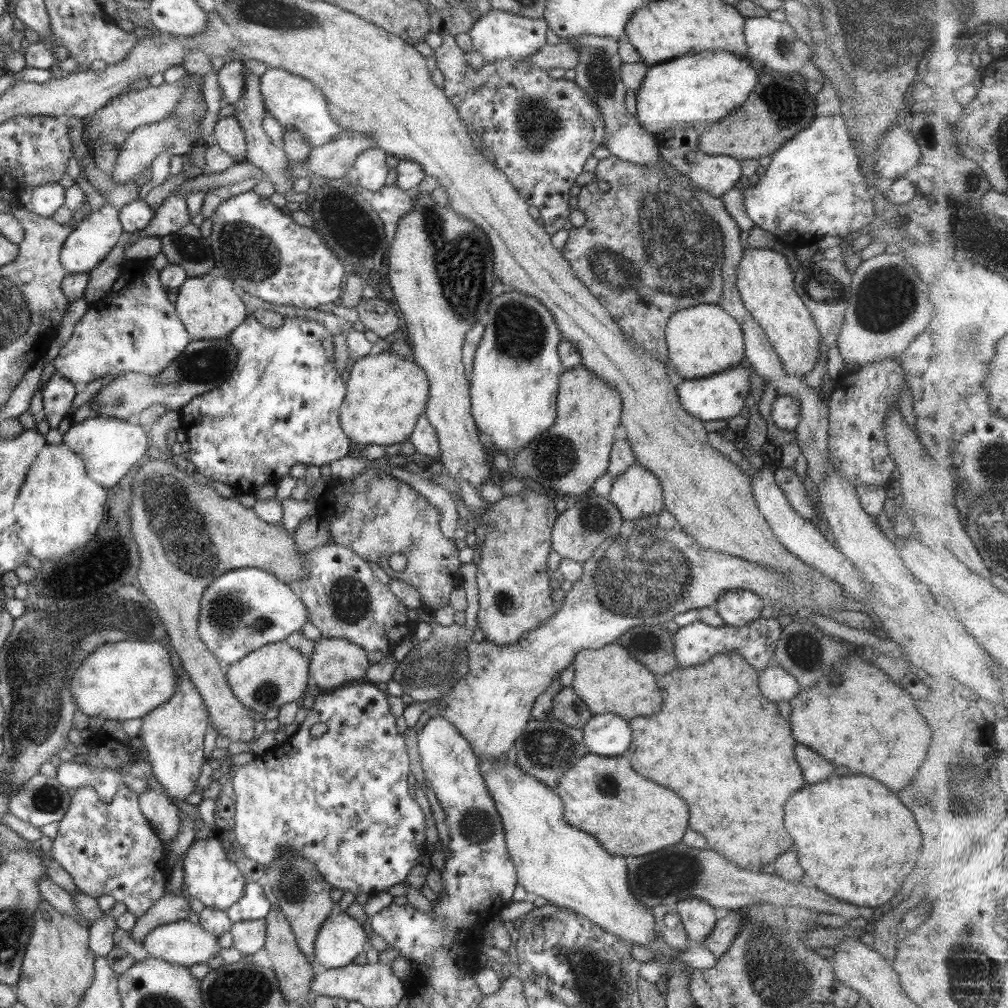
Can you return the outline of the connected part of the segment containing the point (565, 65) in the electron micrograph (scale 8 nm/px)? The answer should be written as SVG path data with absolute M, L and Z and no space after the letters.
M562 41L560 44L544 45L539 52L526 58L530 66L540 66L542 70L549 71L553 68L563 68L564 70L575 69L578 65L578 52L574 50L567 41Z

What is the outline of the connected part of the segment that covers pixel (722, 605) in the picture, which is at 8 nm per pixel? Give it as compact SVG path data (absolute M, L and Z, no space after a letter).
M736 589L726 591L714 607L726 625L738 627L760 618L760 611L766 603L754 591Z

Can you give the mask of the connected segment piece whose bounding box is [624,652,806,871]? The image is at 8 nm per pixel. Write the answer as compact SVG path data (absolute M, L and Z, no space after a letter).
M726 652L724 654L716 654L712 656L706 664L700 664L700 666L694 666L694 668L680 668L680 670L674 670L666 676L662 676L658 680L658 688L662 692L662 698L664 698L664 706L658 714L654 716L640 716L640 718L634 718L630 722L632 726L632 746L628 748L628 752L624 754L632 768L636 772L640 772L640 776L646 776L650 778L652 782L658 782L660 786L676 792L690 808L690 828L698 834L702 834L708 844L714 846L716 852L724 854L728 861L732 861L737 864L741 869L749 869L756 871L766 864L772 864L776 861L776 858L782 854L782 852L788 852L792 846L794 846L794 840L788 836L788 832L784 830L784 804L786 800L796 794L806 782L804 782L804 776L802 776L802 770L794 758L794 746L796 746L796 740L792 738L792 730L790 730L790 724L780 716L778 712L778 706L768 702L760 690L758 690L758 672L742 660L743 656L736 654L736 652Z

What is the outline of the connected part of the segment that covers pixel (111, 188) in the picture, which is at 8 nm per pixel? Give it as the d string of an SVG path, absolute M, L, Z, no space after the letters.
M87 154L80 161L82 163L82 172L90 184L99 190L100 194L106 198L106 203L114 208L124 208L128 202L138 200L139 185L130 181L130 183L114 183L108 172L102 172L94 162L92 156Z

